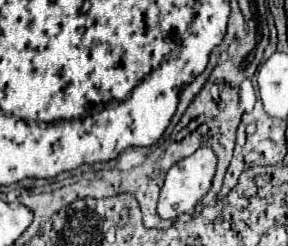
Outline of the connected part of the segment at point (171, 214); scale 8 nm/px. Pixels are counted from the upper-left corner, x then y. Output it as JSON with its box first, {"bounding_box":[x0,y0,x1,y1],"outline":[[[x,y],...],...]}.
{"bounding_box":[157,148,217,220],"outline":[[[199,148],[191,156],[179,160],[173,164],[165,176],[165,184],[161,188],[159,204],[157,204],[157,214],[163,220],[177,220],[181,214],[191,214],[195,206],[203,200],[203,196],[211,190],[211,182],[217,170],[217,156],[209,148]]]}

